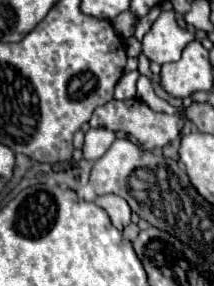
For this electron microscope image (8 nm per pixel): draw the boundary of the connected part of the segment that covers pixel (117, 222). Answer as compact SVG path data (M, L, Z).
M115 194L97 196L95 204L101 206L109 214L109 218L111 218L111 222L113 222L113 226L117 230L123 230L131 222L131 208L129 208L129 204L123 198L119 198Z

